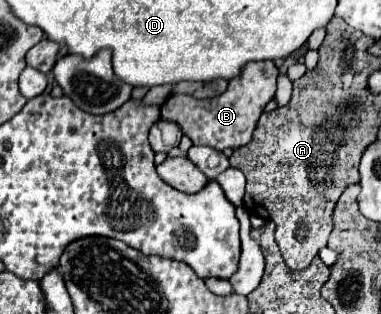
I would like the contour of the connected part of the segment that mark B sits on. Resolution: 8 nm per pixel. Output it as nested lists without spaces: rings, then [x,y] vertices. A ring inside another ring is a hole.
[[[261,60],[261,62],[249,62],[241,70],[239,76],[229,80],[229,86],[223,94],[209,98],[209,100],[197,100],[187,94],[173,94],[161,104],[161,118],[175,122],[181,126],[181,132],[191,138],[193,144],[211,146],[215,150],[225,148],[241,148],[251,142],[253,130],[257,126],[257,120],[261,112],[265,110],[267,102],[275,96],[275,82],[277,82],[279,70],[273,64],[273,60]]]

